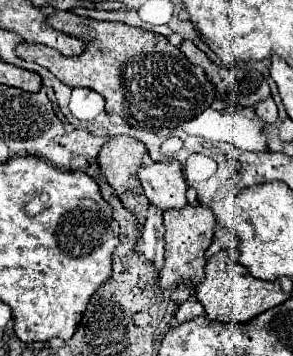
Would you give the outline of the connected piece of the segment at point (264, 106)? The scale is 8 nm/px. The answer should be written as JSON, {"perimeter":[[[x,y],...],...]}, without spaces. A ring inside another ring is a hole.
{"perimeter":[[[268,97],[268,99],[260,101],[256,105],[256,115],[266,123],[274,123],[276,121],[276,103],[274,103],[274,99]]]}

